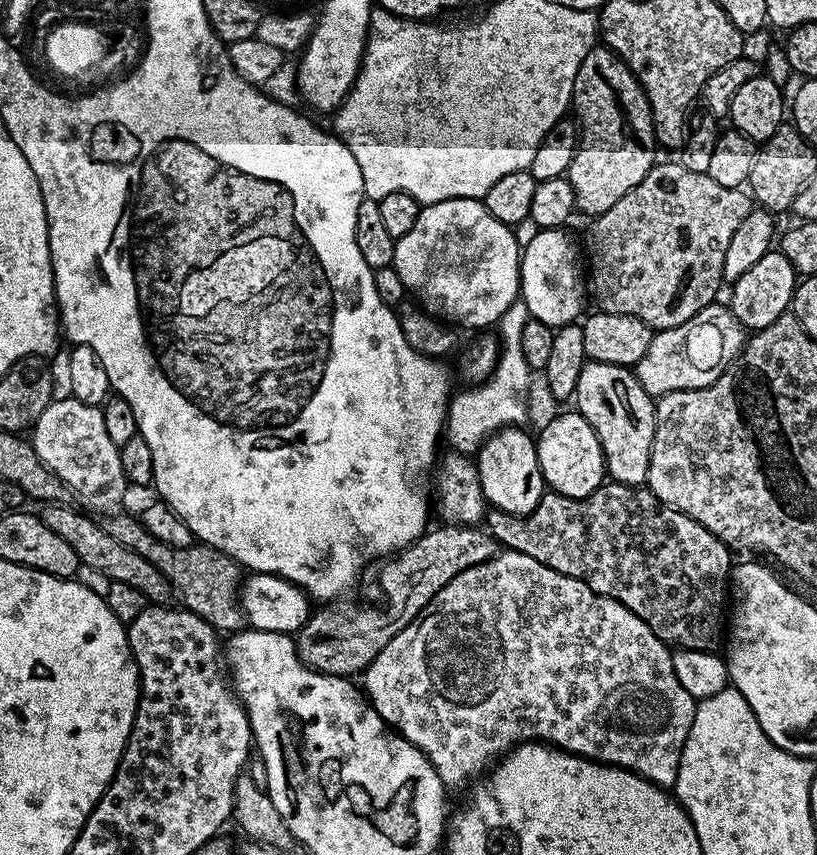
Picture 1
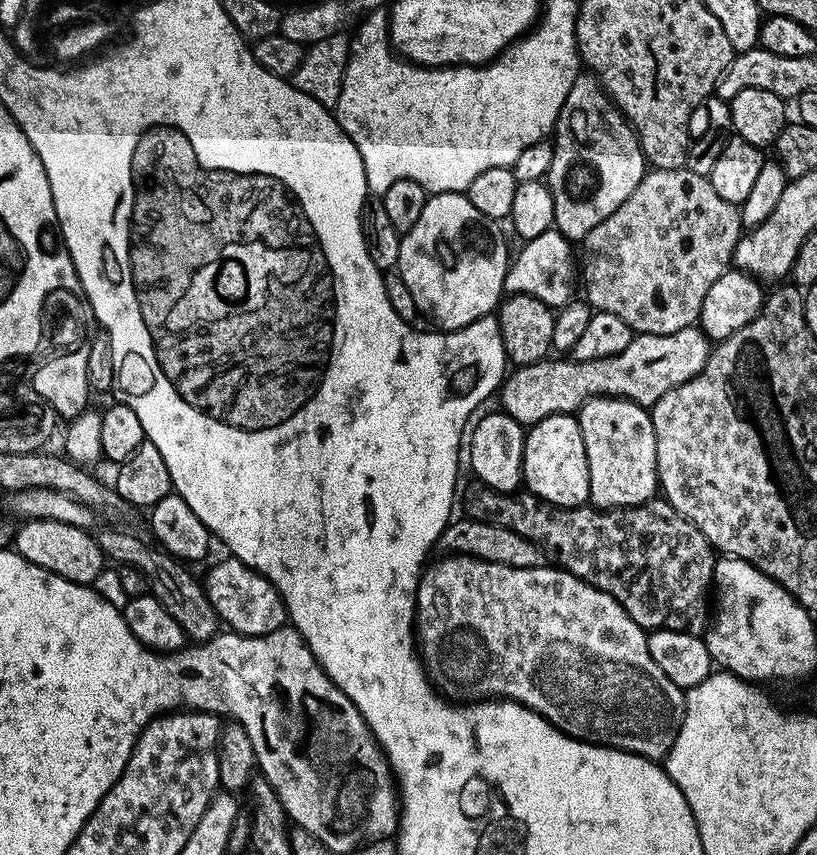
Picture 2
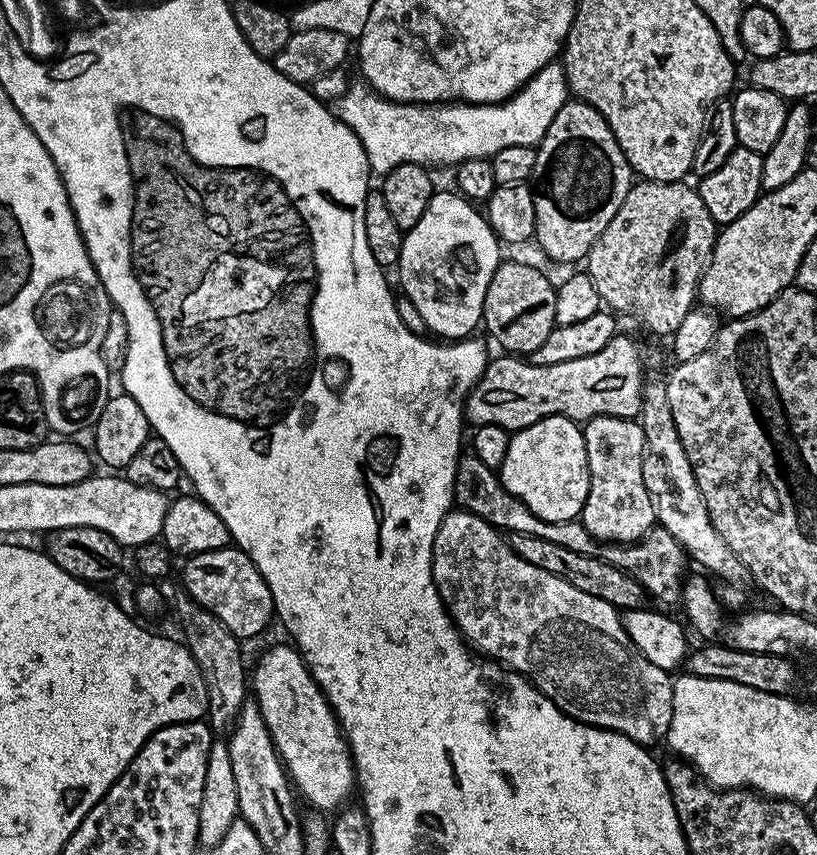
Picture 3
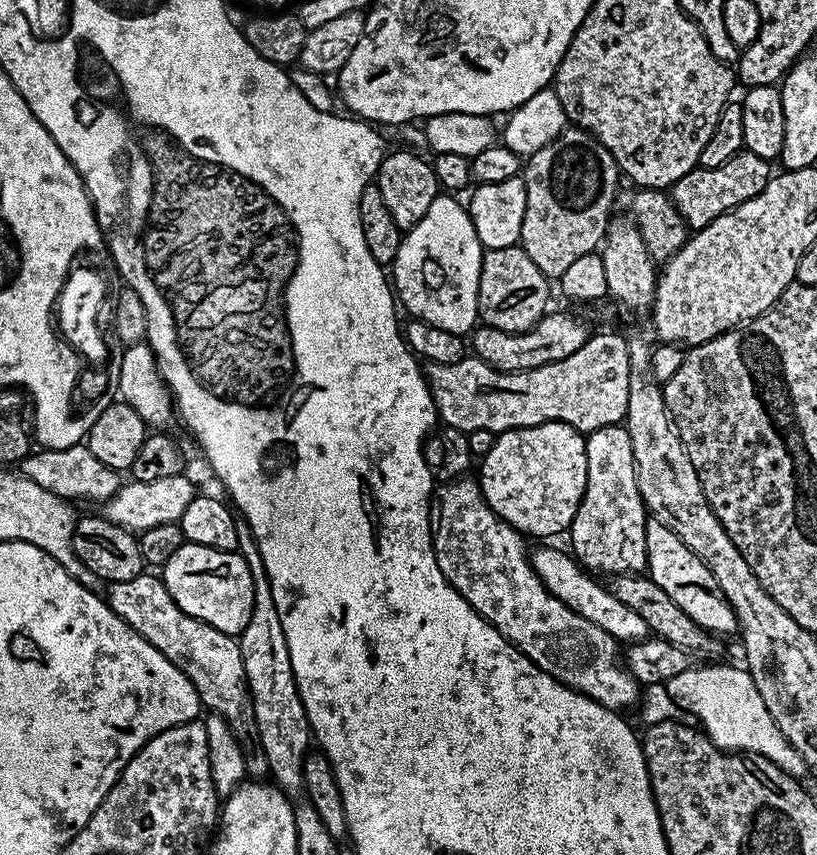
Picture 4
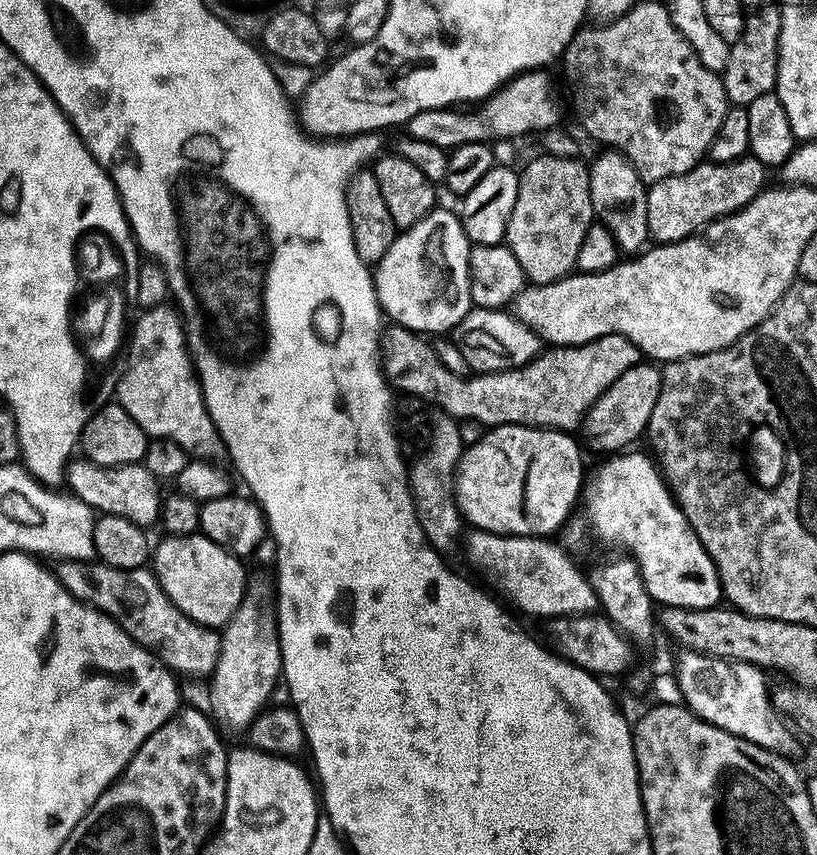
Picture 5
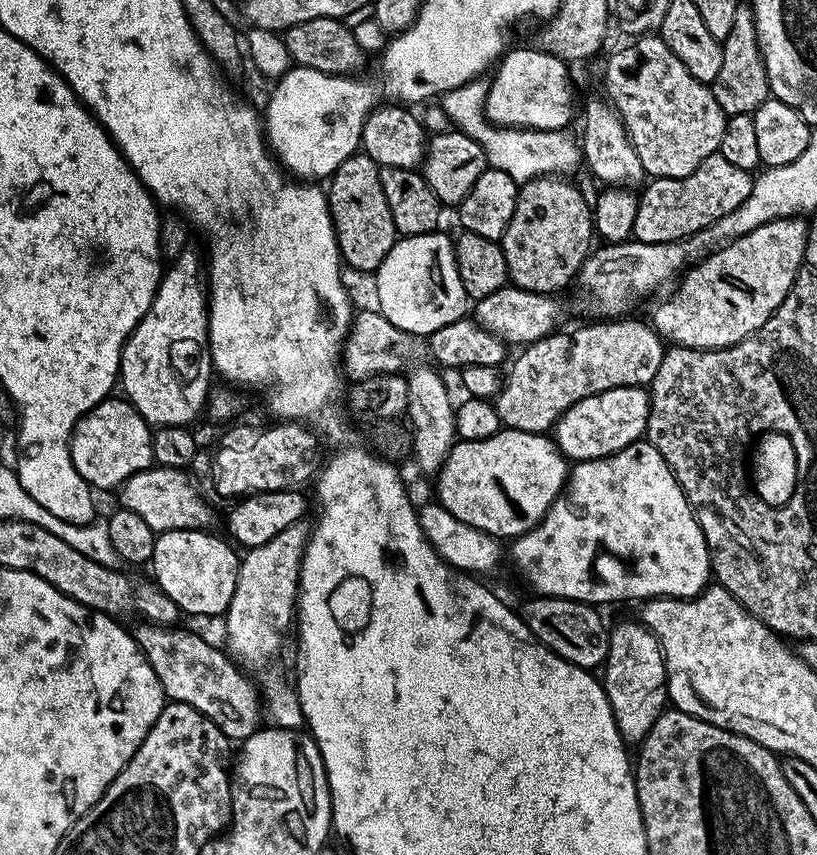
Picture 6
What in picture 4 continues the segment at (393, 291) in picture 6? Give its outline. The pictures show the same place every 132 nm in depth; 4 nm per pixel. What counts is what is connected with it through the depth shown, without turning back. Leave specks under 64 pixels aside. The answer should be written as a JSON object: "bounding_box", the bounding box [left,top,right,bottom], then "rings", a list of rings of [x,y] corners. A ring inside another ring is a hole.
{"bounding_box":[390,195,485,336],"rings":[[[455,195],[437,196],[436,201],[430,205],[430,210],[426,210],[426,218],[403,233],[398,254],[390,266],[390,280],[403,311],[405,308],[409,317],[425,320],[434,326],[442,326],[442,330],[464,336],[471,333],[478,324],[478,282],[482,274],[485,249],[480,246],[465,205],[459,204],[452,196]]]}

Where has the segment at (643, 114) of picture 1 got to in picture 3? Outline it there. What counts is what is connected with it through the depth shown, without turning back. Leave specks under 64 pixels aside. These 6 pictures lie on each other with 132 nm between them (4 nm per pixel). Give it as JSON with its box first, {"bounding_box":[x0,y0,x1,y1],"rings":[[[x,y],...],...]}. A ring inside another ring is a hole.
{"bounding_box":[532,98,634,264],"rings":[[[570,98],[562,106],[562,110],[558,110],[558,114],[554,114],[554,122],[550,122],[550,130],[546,130],[544,139],[540,141],[536,148],[536,161],[534,162],[532,180],[534,181],[532,197],[534,198],[534,214],[536,215],[535,243],[540,243],[541,250],[550,259],[557,260],[560,264],[572,264],[575,260],[583,261],[588,255],[590,246],[594,246],[594,242],[598,242],[602,230],[606,230],[606,226],[610,226],[610,218],[614,218],[614,214],[618,214],[618,206],[622,206],[626,194],[632,189],[634,173],[631,166],[626,162],[626,154],[622,154],[622,146],[618,146],[618,138],[614,138],[606,118],[602,118],[602,114],[598,114],[598,110],[594,110],[594,106],[590,106],[581,100]]]}

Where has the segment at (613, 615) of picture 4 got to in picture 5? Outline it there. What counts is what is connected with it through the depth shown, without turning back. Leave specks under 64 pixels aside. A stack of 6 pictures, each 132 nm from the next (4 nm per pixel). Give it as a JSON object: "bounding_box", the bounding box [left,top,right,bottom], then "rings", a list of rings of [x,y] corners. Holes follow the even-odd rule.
{"bounding_box":[463,530,598,616],"rings":[[[472,530],[463,537],[464,552],[468,560],[484,576],[489,576],[528,616],[586,616],[595,613],[598,608],[596,595],[589,582],[585,569],[580,569],[572,561],[569,549],[563,543],[555,544],[555,539],[543,536],[503,536],[497,532]]]}

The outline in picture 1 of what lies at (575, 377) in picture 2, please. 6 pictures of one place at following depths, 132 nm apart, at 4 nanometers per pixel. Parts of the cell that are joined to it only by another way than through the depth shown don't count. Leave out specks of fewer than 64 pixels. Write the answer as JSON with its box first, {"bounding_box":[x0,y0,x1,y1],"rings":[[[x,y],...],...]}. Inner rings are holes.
{"bounding_box":[634,302,746,398],"rings":[[[720,302],[707,304],[690,322],[659,329],[646,354],[634,365],[638,382],[649,396],[659,398],[668,392],[705,388],[715,382],[744,347],[746,329],[734,318],[732,309]]]}

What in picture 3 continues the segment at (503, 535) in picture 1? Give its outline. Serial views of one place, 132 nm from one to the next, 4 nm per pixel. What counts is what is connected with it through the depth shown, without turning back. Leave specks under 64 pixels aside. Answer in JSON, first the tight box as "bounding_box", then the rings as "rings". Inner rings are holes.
{"bounding_box":[452,450,690,606],"rings":[[[468,450],[461,451],[460,460],[456,464],[452,495],[455,503],[463,511],[478,514],[478,518],[490,522],[490,526],[499,528],[505,534],[514,532],[535,534],[538,538],[558,542],[558,546],[566,546],[566,550],[578,550],[578,554],[587,556],[597,555],[598,541],[589,534],[586,526],[581,524],[579,519],[566,522],[546,522],[542,518],[538,518],[538,514],[534,514],[530,510],[530,506],[526,506],[526,502],[514,498],[514,494],[510,494],[510,490],[506,490],[506,486],[502,486],[499,475],[493,468],[486,466],[486,462],[482,462],[482,458],[475,451],[473,453]],[[659,526],[653,527],[651,532],[646,533],[643,538],[636,540],[633,544],[610,544],[605,543],[602,550],[599,549],[598,555],[600,559],[610,562],[614,566],[618,566],[624,572],[628,572],[631,576],[644,587],[645,593],[649,597],[652,596],[657,600],[655,603],[660,606],[668,606],[664,604],[681,603],[684,594],[684,581],[686,573],[689,571],[688,564],[690,565],[690,557],[685,552],[684,547],[674,538],[674,534],[670,534],[664,528]]]}

